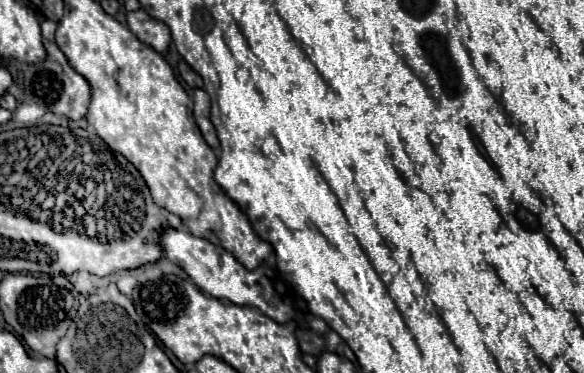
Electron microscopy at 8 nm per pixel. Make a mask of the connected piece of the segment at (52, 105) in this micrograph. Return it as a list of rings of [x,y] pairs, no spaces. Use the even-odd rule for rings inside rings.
[[[44,18],[42,20],[42,38],[44,38],[44,46],[48,50],[48,58],[40,64],[30,64],[26,68],[24,88],[26,88],[26,94],[30,96],[30,100],[36,102],[38,106],[44,106],[44,108],[48,108],[50,112],[54,112],[58,116],[66,116],[70,120],[80,120],[88,112],[92,88],[90,88],[88,80],[82,74],[78,74],[70,66],[66,56],[60,52],[60,48],[54,42],[54,32],[56,32],[56,22],[48,22]]]

